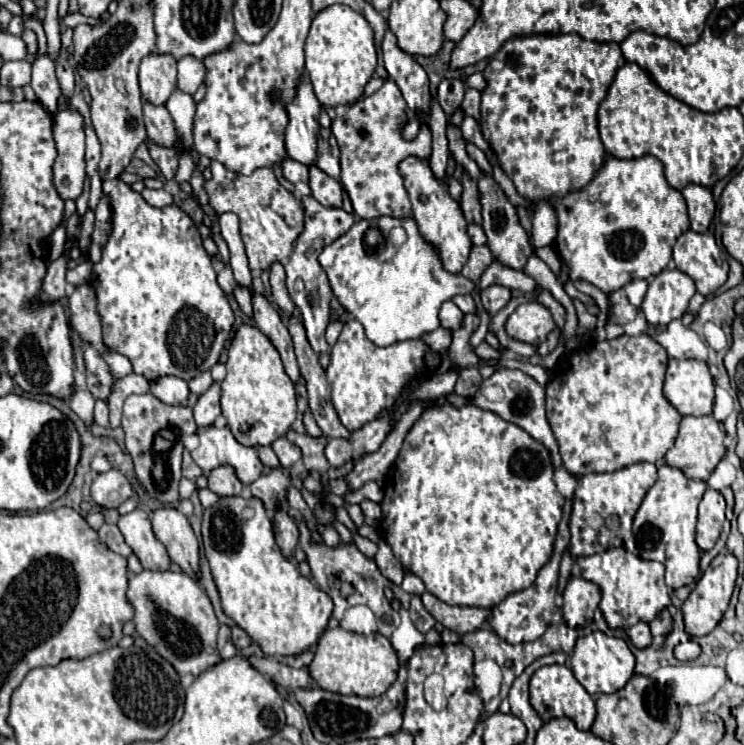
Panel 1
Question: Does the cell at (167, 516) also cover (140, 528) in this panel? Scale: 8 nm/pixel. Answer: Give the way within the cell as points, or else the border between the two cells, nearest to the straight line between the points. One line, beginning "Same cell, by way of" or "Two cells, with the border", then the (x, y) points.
Two cells, with the border (150, 514), (153, 533), (165, 545), (172, 562)

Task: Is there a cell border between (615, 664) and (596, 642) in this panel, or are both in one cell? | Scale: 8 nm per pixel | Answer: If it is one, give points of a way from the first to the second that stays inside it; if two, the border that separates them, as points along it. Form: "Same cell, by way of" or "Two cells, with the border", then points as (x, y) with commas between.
Same cell, by way of (602, 653)

